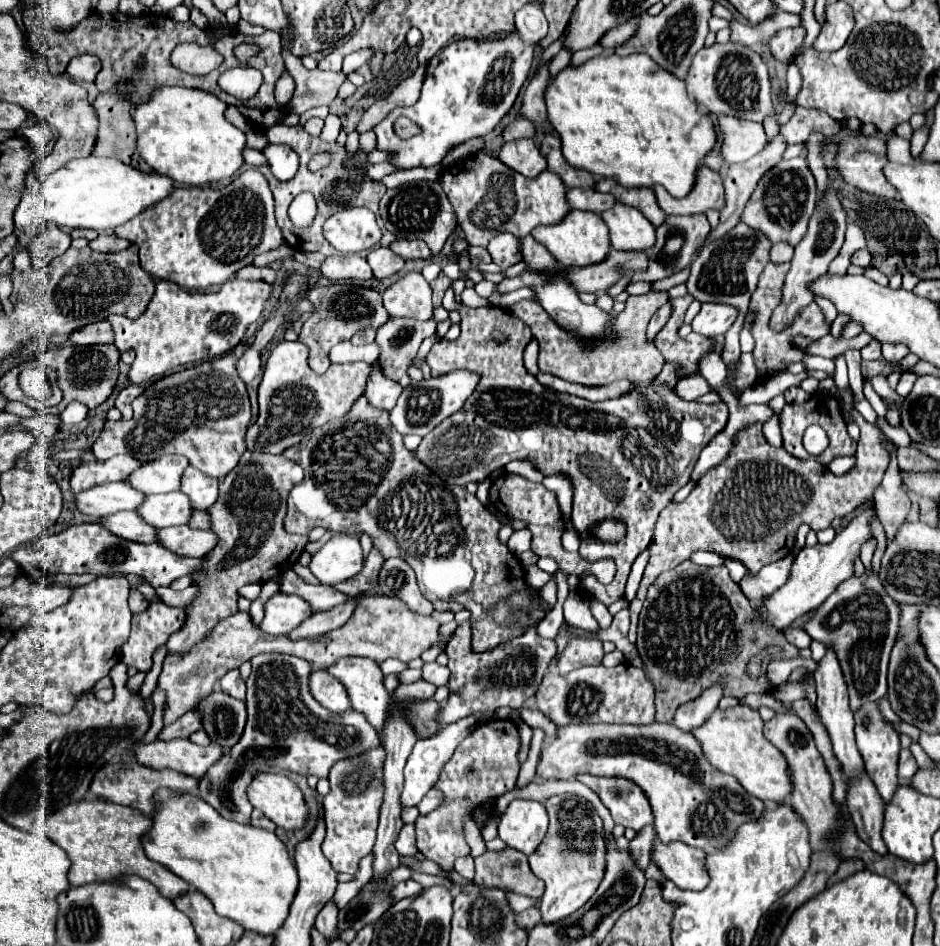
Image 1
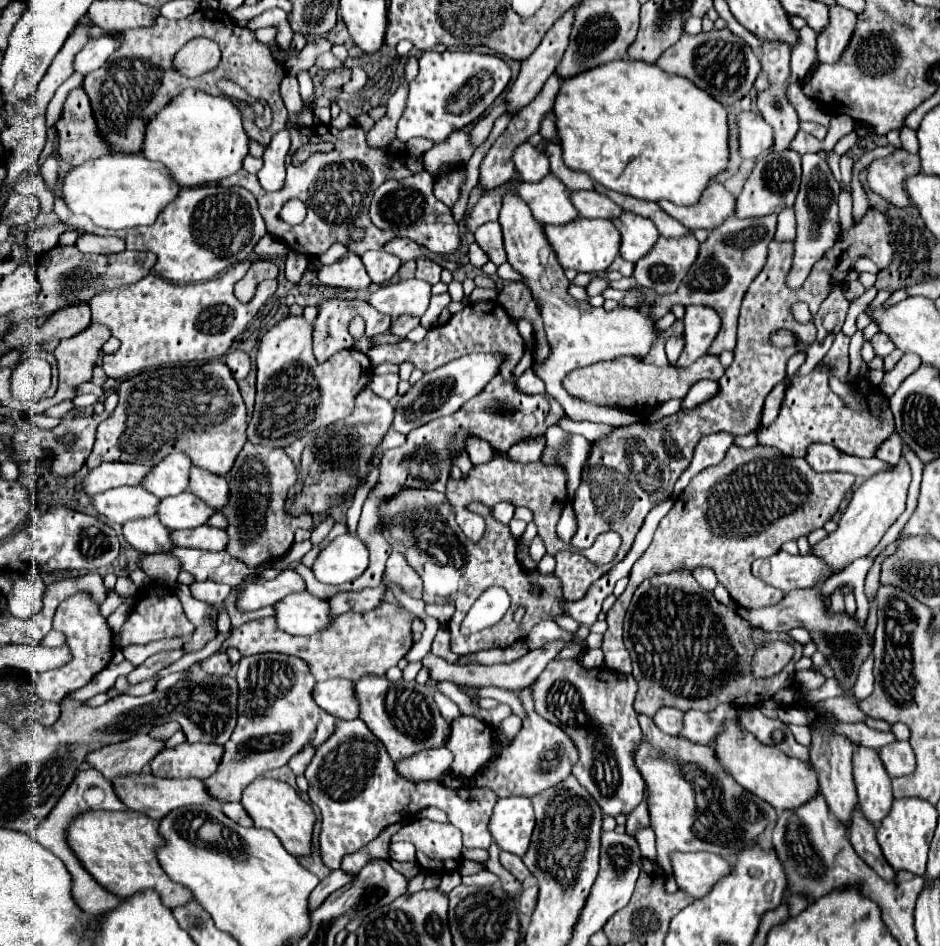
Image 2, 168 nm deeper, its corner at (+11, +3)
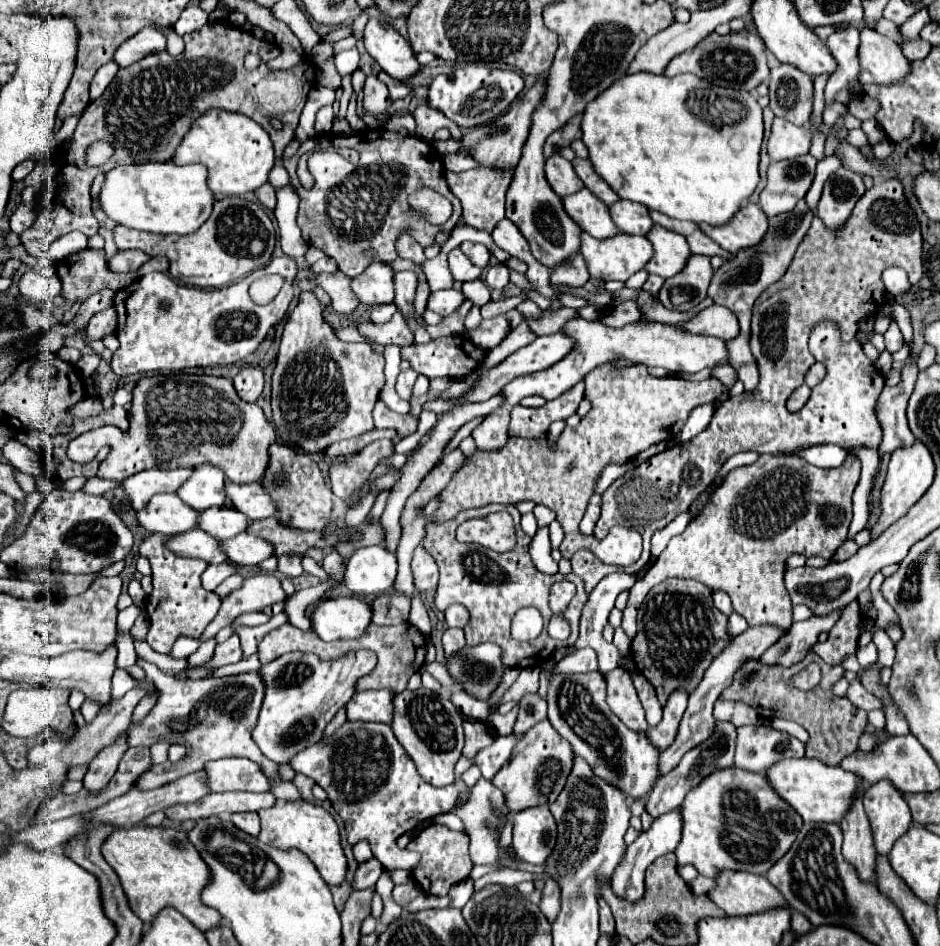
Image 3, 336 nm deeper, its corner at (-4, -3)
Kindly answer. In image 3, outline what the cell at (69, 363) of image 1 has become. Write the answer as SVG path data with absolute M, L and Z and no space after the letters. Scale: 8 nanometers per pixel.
M108 308L108 310L102 310L102 312L96 312L90 322L88 322L88 338L90 340L100 340L104 338L106 334L116 334L116 324L118 324L118 318L116 318L116 310L114 308Z

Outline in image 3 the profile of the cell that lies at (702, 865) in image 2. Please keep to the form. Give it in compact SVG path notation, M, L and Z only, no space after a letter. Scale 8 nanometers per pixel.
M724 870L716 882L718 886L708 896L728 916L748 916L774 908L790 908L786 898L764 876Z

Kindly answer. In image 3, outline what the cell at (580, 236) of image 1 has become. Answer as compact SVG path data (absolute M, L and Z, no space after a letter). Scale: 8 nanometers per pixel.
M582 232L580 252L584 254L584 258L588 262L590 276L594 276L602 282L608 282L608 280L622 280L624 282L632 274L642 270L646 266L646 262L650 262L654 256L654 248L646 236L632 236L632 234L622 234L622 232L612 238L606 238L606 240L598 240L598 238L592 238L590 234Z

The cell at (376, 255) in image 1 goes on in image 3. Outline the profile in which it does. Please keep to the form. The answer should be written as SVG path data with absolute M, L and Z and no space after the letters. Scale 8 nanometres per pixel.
M404 270L404 272L396 272L394 276L394 286L396 286L396 298L394 304L398 306L398 310L402 312L402 316L406 318L406 322L410 326L426 326L424 320L418 318L416 310L414 310L414 296L416 296L416 284L418 284L418 276L412 270Z

